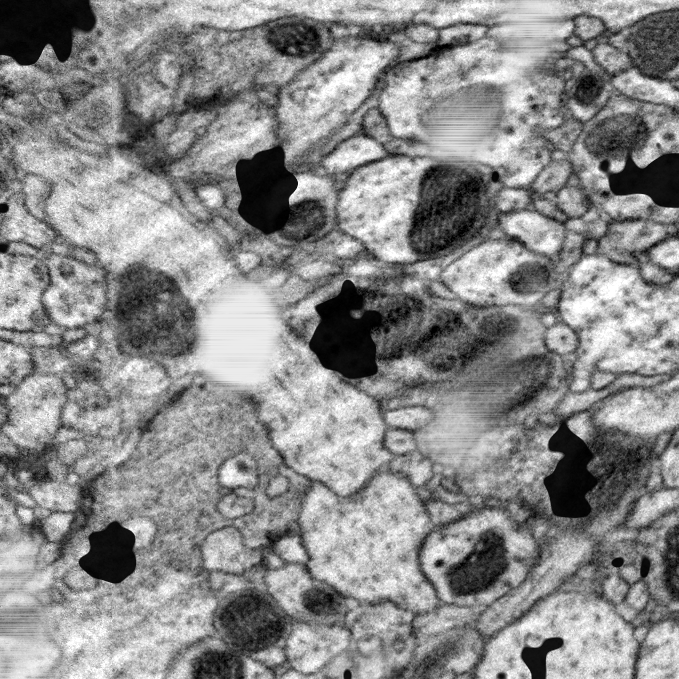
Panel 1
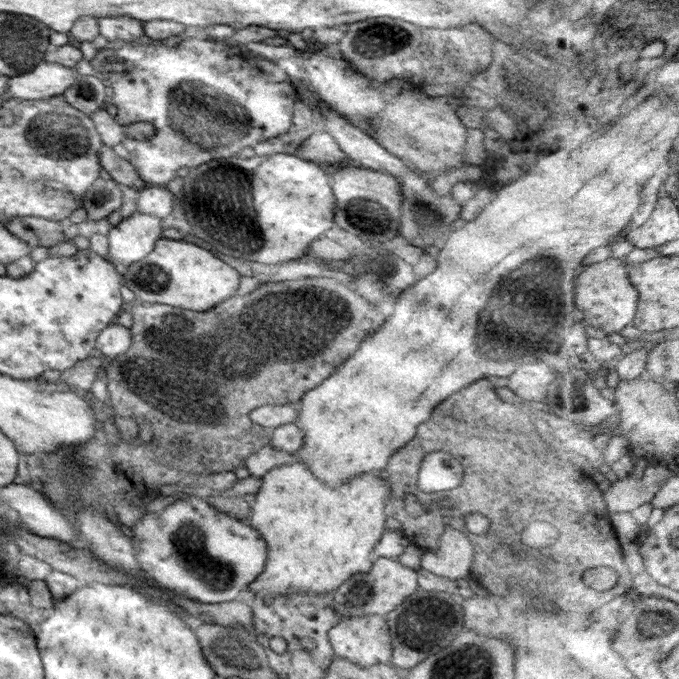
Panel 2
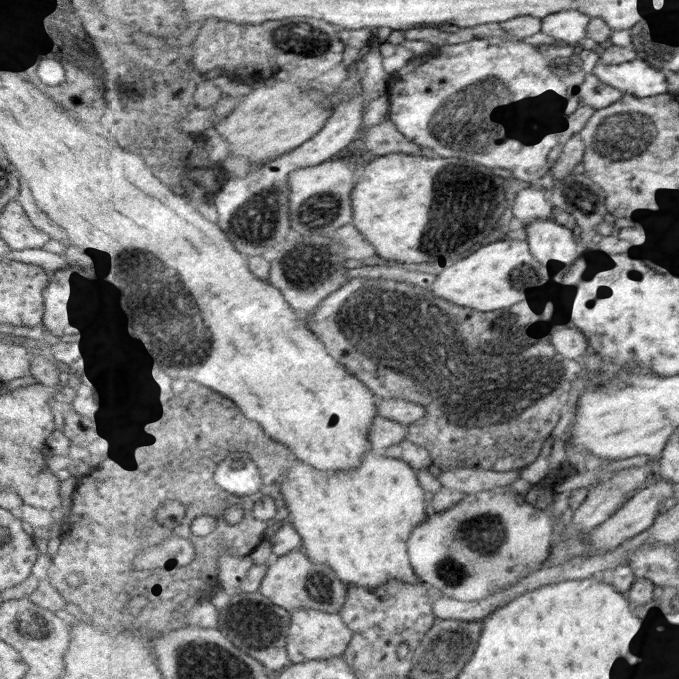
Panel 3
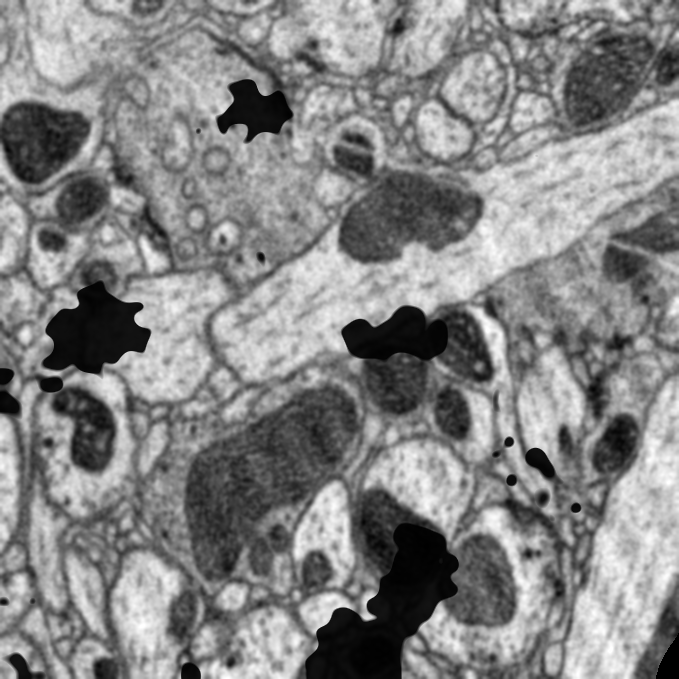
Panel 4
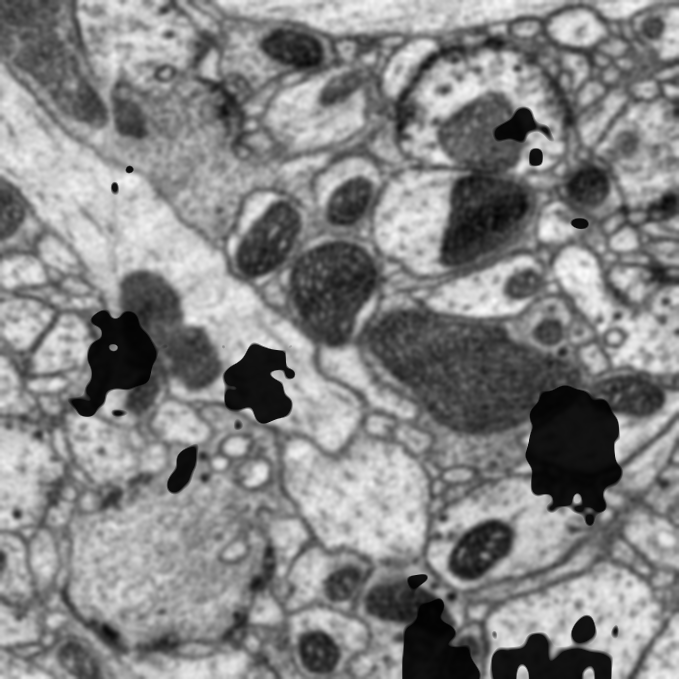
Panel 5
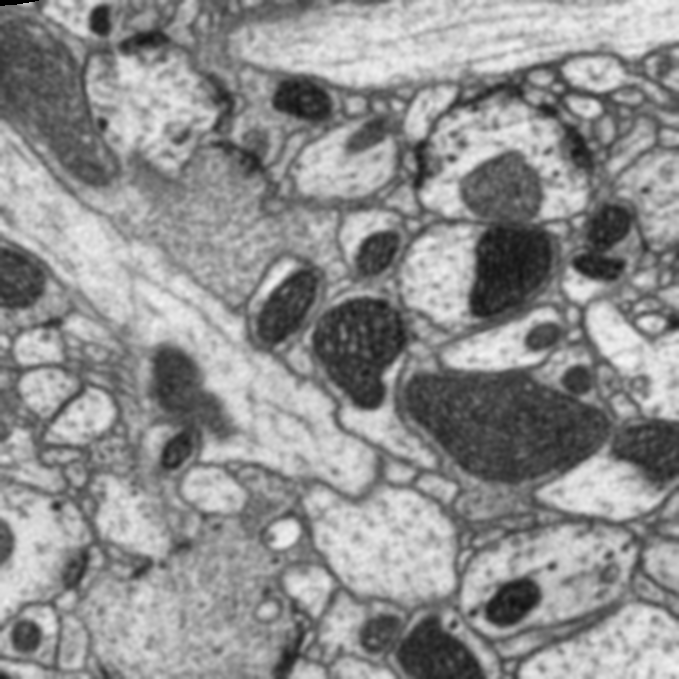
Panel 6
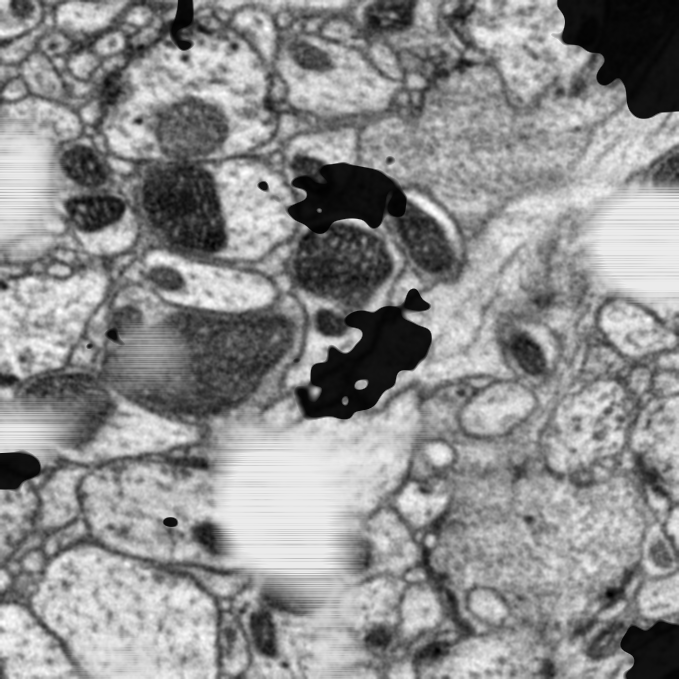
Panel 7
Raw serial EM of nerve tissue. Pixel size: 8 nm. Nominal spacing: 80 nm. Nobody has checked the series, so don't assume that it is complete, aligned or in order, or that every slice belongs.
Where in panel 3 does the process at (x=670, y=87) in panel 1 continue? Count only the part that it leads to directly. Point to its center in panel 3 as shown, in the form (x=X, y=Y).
(x=638, y=78)

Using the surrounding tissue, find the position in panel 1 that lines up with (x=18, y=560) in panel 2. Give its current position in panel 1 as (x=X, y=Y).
(x=660, y=560)

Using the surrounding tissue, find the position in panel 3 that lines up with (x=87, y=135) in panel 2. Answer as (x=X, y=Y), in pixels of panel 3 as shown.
(x=591, y=135)

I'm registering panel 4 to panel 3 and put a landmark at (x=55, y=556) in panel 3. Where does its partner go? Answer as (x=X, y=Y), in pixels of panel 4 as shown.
(x=213, y=36)

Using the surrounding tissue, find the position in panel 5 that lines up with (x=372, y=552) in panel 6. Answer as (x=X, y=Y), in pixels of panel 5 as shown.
(x=342, y=494)

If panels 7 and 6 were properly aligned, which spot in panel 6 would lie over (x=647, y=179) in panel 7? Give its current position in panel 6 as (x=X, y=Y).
(x=53, y=275)

